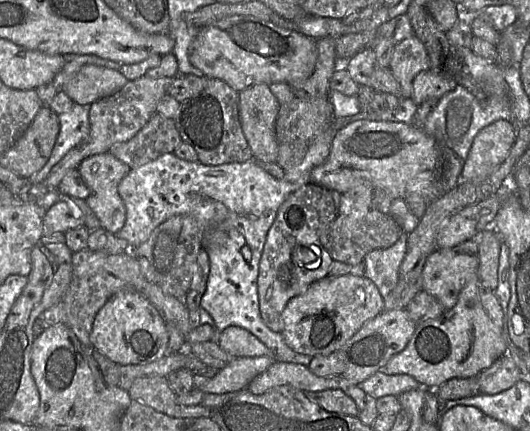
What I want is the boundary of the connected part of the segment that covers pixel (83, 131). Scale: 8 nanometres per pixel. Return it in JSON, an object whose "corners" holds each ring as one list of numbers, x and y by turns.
{"corners":[[73,103,71,109,59,114,60,130,52,153,37,173,28,178,32,185,43,182,51,169,74,147,85,143,90,134,89,123,90,105]]}

